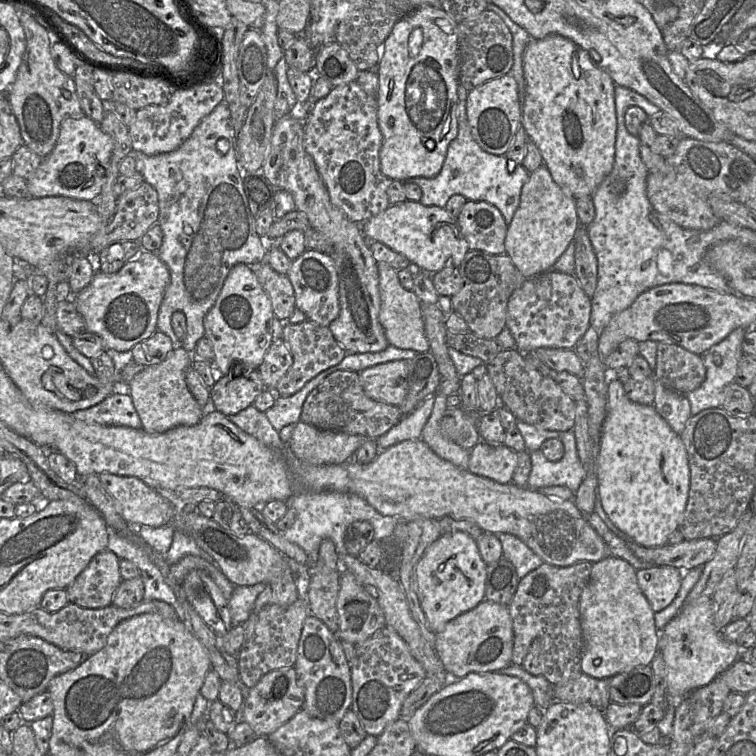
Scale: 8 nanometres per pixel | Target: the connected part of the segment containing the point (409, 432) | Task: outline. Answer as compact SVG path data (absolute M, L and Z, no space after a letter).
M435 395L426 398L412 413L403 416L398 424L377 438L375 441L379 450L387 449L403 441L420 439L423 428L432 413L434 402Z

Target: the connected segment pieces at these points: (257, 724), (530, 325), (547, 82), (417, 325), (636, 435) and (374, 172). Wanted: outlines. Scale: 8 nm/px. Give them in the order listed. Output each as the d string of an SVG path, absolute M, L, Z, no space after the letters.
M293 667L272 670L248 690L238 720L249 724L258 737L267 737L291 719L303 706L304 690L298 685L298 677Z
M555 270L526 279L516 288L507 306L506 327L516 342L516 349L527 354L538 348L574 349L590 327L591 298L588 297L577 278Z
M550 34L542 39L532 39L523 54L525 95L522 99L521 127L529 139L534 142L543 158L543 165L549 170L552 179L565 190L572 198L592 197L596 189L612 171L615 158L616 142L616 110L614 100L615 84L609 74L599 68L591 60L588 52L575 44L572 40L558 34Z
M384 262L377 263L377 268L381 298L379 321L389 345L399 349L413 350L418 353L429 352L430 346L425 335L422 317L422 303L413 291L408 291L402 287L398 278L398 271Z
M611 379L598 458L598 493L602 507L611 521L641 546L663 546L682 522L689 490L690 467L680 435L670 428L654 406L632 402L625 394L624 384L617 379Z
M357 82L334 87L326 97L311 106L311 110L305 117L305 150L317 167L328 190L331 203L356 224L366 222L390 206L387 188L392 180L383 175L380 170L379 152L382 141L383 137L377 122L376 97L366 94Z

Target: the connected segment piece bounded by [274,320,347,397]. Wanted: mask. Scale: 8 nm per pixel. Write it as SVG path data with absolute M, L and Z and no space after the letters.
M310 320L299 324L283 323L281 338L291 352L293 363L286 376L277 384L274 391L276 397L287 397L297 393L319 373L341 363L347 355L328 327Z

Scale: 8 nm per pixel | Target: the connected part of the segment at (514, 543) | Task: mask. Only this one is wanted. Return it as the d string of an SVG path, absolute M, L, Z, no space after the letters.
M508 533L495 534L502 545L502 556L514 565L519 579L544 563L540 556L515 535Z

